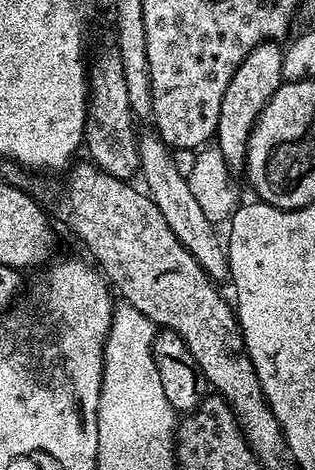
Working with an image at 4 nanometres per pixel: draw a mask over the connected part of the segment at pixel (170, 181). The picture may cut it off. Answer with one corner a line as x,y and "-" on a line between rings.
140,133
138,135
138,144
140,152
142,185
146,193
157,204
161,216
165,216
165,224
173,228
173,236
181,240
181,244
201,264
201,268
210,276
211,281
216,284
226,283
231,277
229,260
225,249
224,239
218,234
216,223
210,222
204,215
204,210
197,204
196,197
189,190
187,178
177,172
172,151
161,141
158,133
151,134

